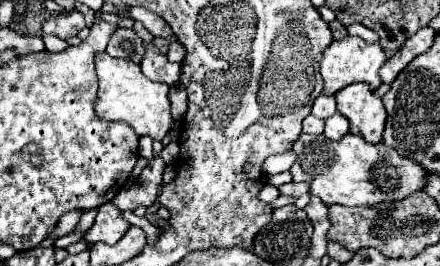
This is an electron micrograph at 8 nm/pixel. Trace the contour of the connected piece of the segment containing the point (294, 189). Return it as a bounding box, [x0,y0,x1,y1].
[279,182,309,198]

